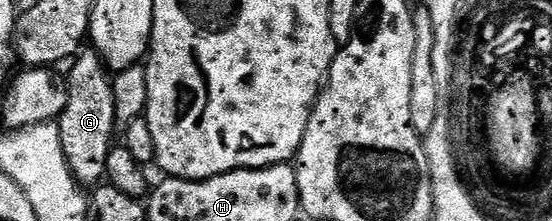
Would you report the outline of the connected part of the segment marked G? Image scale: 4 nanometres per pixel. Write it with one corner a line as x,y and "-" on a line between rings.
92,48
81,49
80,53
71,59
68,68
68,103
58,119
63,155
66,156
67,166
77,182
84,186
94,186
105,177
107,158
114,146
112,137
118,129
112,78
103,58

